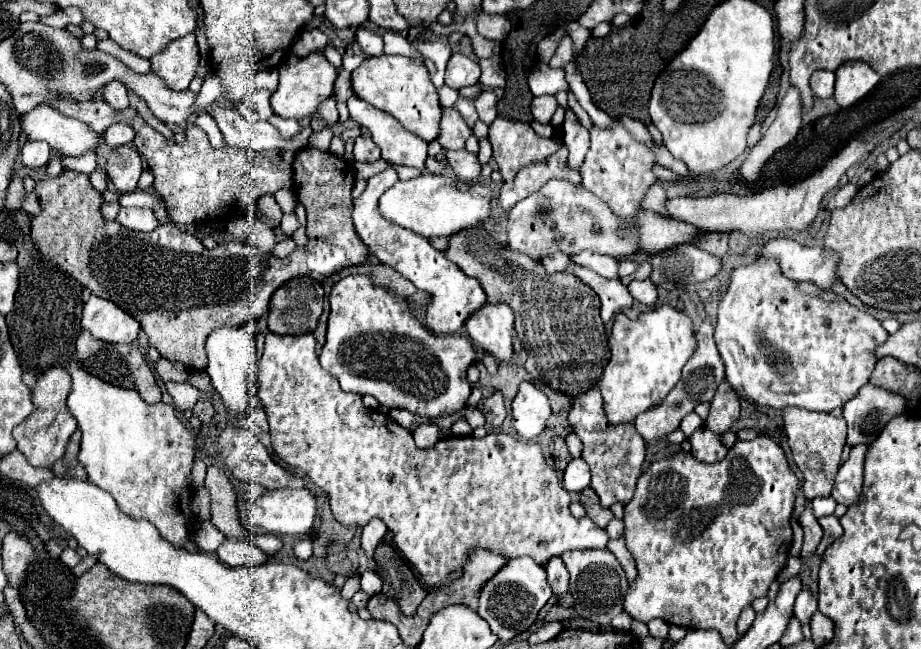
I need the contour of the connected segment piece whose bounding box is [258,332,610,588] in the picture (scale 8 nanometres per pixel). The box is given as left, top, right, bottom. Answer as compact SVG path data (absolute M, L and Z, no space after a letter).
M312 332L302 334L302 336L280 336L280 334L266 334L266 344L264 344L264 354L258 362L258 394L260 400L264 404L264 412L268 416L268 424L270 424L270 436L272 436L272 450L276 452L276 456L290 468L294 470L302 470L318 488L322 488L328 498L330 498L330 508L334 518L344 524L344 526L354 526L354 528L364 528L372 516L380 518L386 528L392 532L392 544L394 548L412 564L412 568L420 574L420 580L426 588L438 588L444 584L444 580L454 574L460 572L470 556L470 552L474 548L482 548L492 552L494 556L504 556L504 558L520 558L520 556L530 556L536 560L536 564L546 564L552 556L562 556L564 552L570 550L592 550L592 548L606 548L608 546L608 534L606 530L598 528L594 522L590 522L590 518L582 518L576 520L570 510L568 510L568 492L562 488L556 472L546 464L546 458L540 450L538 444L528 444L528 442L520 442L510 434L502 434L502 432L494 432L484 436L482 440L472 438L472 436L446 436L442 440L438 440L432 448L428 450L420 450L414 444L412 434L402 428L400 424L396 424L390 416L374 412L370 408L366 408L362 404L362 396L360 394L352 394L352 392L344 392L338 384L338 380L328 374L326 370L322 370L320 362L318 362L318 354L316 354L316 338Z

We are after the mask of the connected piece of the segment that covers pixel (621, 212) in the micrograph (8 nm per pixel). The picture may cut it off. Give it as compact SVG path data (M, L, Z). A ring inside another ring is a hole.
M614 122L612 130L592 128L592 142L586 154L586 160L580 168L582 186L604 200L620 218L634 216L640 208L640 200L644 192L654 184L656 176L650 172L650 166L656 162L654 154L640 142L636 142L620 124Z

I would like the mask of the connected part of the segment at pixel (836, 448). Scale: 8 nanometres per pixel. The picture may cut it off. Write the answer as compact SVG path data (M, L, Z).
M800 408L784 410L784 430L788 434L788 444L792 450L792 460L804 476L804 496L808 500L828 498L836 472L840 468L842 448L846 444L846 424L842 418L834 418L832 414L820 414Z

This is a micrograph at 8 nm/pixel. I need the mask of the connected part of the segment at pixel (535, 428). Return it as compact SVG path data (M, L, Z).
M522 382L512 402L512 416L512 426L522 440L536 438L546 428L546 422L552 416L548 396L540 392L532 382Z

